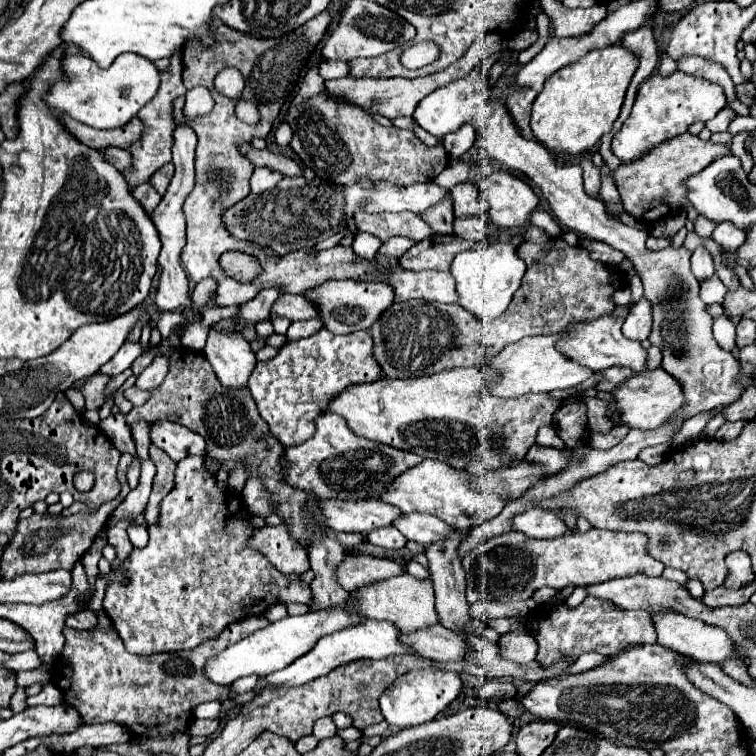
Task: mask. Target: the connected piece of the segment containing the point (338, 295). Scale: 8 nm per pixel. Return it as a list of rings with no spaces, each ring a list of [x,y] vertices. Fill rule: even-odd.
[[[343,279],[343,281],[327,281],[323,287],[317,287],[317,291],[307,291],[305,297],[317,305],[317,313],[321,317],[321,323],[325,329],[337,333],[337,335],[347,335],[351,331],[361,331],[371,327],[377,317],[395,301],[395,291],[387,283],[379,281],[353,281],[353,279]]]

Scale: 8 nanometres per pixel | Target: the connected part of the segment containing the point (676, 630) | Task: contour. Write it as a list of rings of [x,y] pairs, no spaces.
[[[661,613],[661,615],[651,615],[655,629],[657,629],[657,643],[663,647],[669,647],[681,655],[691,655],[697,661],[713,661],[713,663],[723,663],[731,653],[735,653],[731,639],[725,635],[723,629],[719,627],[709,627],[703,621],[689,619],[679,613]]]

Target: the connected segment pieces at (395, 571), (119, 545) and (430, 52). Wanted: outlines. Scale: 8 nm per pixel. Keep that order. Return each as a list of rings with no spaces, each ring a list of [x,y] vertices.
[[[347,555],[335,569],[335,579],[345,591],[401,575],[401,567],[389,559],[371,555]]]
[[[125,519],[125,521],[119,521],[113,529],[107,531],[107,539],[109,539],[109,543],[115,547],[115,551],[117,551],[117,559],[111,563],[111,571],[121,571],[123,561],[125,561],[125,559],[131,555],[131,551],[133,551],[133,545],[131,545],[131,541],[129,541],[129,537],[127,537],[127,529],[129,529],[133,523],[135,523],[133,519]]]
[[[421,41],[403,51],[401,65],[405,69],[421,69],[421,67],[433,63],[439,57],[439,53],[441,53],[441,49],[433,41]]]

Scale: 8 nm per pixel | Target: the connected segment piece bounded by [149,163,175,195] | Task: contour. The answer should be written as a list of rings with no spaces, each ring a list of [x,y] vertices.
[[[167,163],[167,165],[163,165],[153,177],[151,177],[151,185],[155,187],[155,191],[159,193],[159,195],[163,195],[165,191],[167,191],[167,185],[169,185],[169,181],[171,181],[171,177],[173,177],[173,173],[175,173],[175,169],[173,169],[173,163]]]

